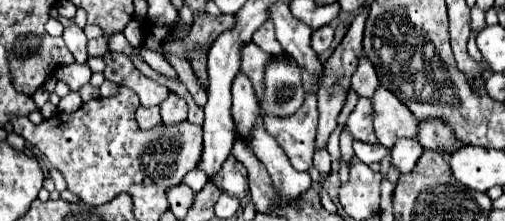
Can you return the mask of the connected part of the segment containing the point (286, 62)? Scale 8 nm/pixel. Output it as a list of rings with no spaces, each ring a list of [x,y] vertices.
[[[281,53],[265,65],[265,91],[261,97],[261,111],[273,117],[293,115],[305,101],[305,89],[301,85],[301,69],[289,55]]]

